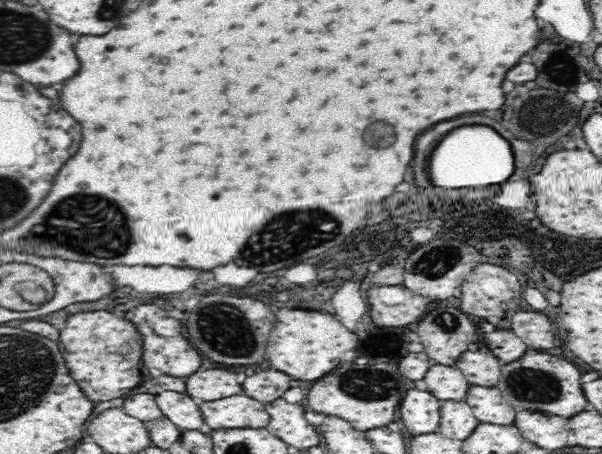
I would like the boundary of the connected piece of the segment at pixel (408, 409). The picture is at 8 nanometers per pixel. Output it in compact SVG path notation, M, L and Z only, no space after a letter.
M426 390L404 391L400 404L404 426L416 435L438 431L442 403L442 400Z

